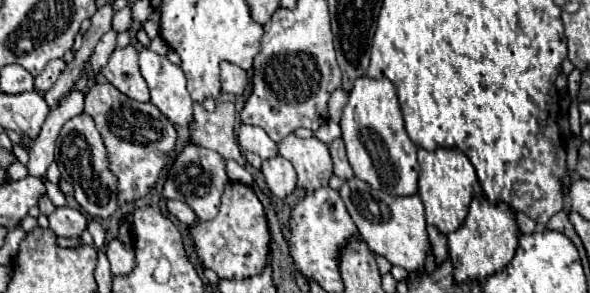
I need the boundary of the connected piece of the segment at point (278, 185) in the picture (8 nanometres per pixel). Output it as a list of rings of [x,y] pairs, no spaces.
[[[283,157],[267,159],[267,161],[263,161],[261,171],[263,171],[265,181],[275,197],[285,199],[287,195],[291,195],[295,191],[297,175],[295,175],[293,165],[287,159],[283,159]]]

